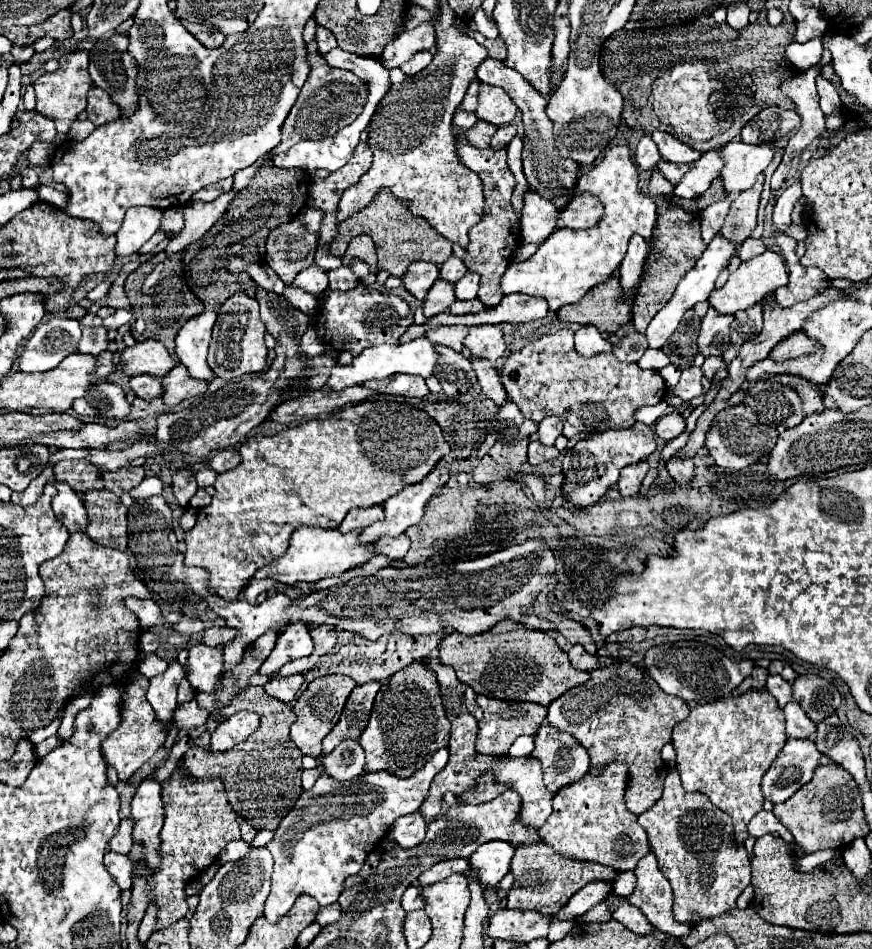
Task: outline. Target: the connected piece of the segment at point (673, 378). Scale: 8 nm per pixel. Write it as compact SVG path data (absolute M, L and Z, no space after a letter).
M672 363L660 369L660 375L662 375L664 381L668 383L668 387L674 387L674 385L676 385L676 381L680 379L680 373L682 373L682 369L678 369L678 367L672 365Z

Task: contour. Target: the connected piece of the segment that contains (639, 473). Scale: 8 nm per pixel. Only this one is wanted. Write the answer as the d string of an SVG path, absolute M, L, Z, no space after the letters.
M640 461L636 465L628 465L620 471L620 479L618 479L618 491L624 497L632 497L640 491L640 483L646 477L649 471L649 464L646 461Z

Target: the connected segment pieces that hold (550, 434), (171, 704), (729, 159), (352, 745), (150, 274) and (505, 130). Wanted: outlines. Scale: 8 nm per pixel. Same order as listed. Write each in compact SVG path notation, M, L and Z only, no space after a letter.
M546 417L538 423L538 441L542 445L552 445L562 435L562 423L554 417Z
M172 659L168 663L168 669L162 675L156 675L150 679L150 687L148 687L148 701L156 711L156 717L170 725L170 717L172 711L176 709L176 689L178 683L184 679L184 667L180 665L178 659Z
M742 141L726 143L720 149L720 159L724 161L720 179L726 193L736 195L752 187L758 173L766 169L772 157L774 157L774 145L746 145Z
M344 741L322 759L324 769L338 781L350 781L364 773L364 749L358 741Z
M162 251L162 253L156 253L150 261L142 263L136 271L128 275L124 289L132 305L134 323L130 331L136 341L156 339L164 343L170 353L174 353L176 331L182 327L182 323L186 323L186 319L204 311L202 301L188 289L182 269L184 269L182 251L174 255L168 255L166 251Z
M502 125L498 127L496 131L496 137L492 139L492 147L502 147L502 145L508 145L510 139L516 135L516 127L514 125Z

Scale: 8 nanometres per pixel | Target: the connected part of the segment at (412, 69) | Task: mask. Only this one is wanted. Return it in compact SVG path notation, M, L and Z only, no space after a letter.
M420 51L420 53L416 53L408 63L404 63L402 71L404 71L408 77L412 77L412 75L420 73L420 71L432 61L432 57L434 57L432 51Z

